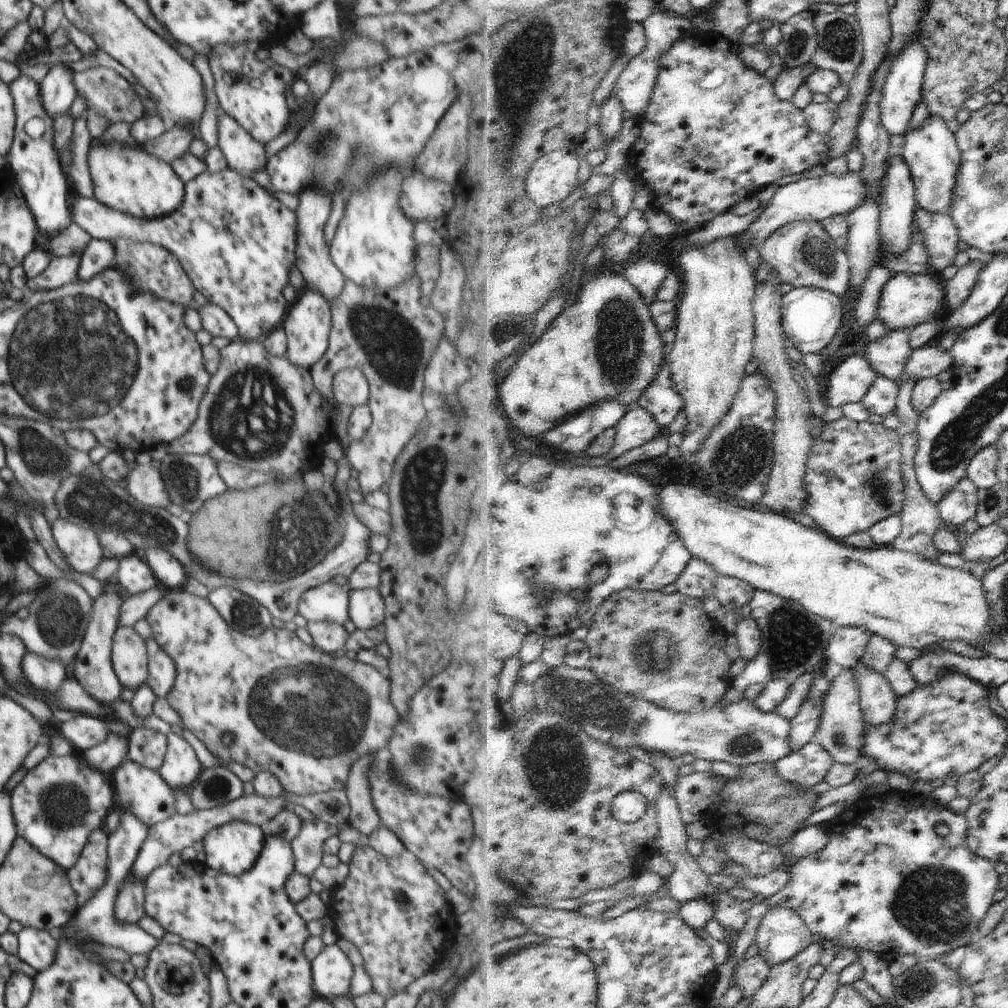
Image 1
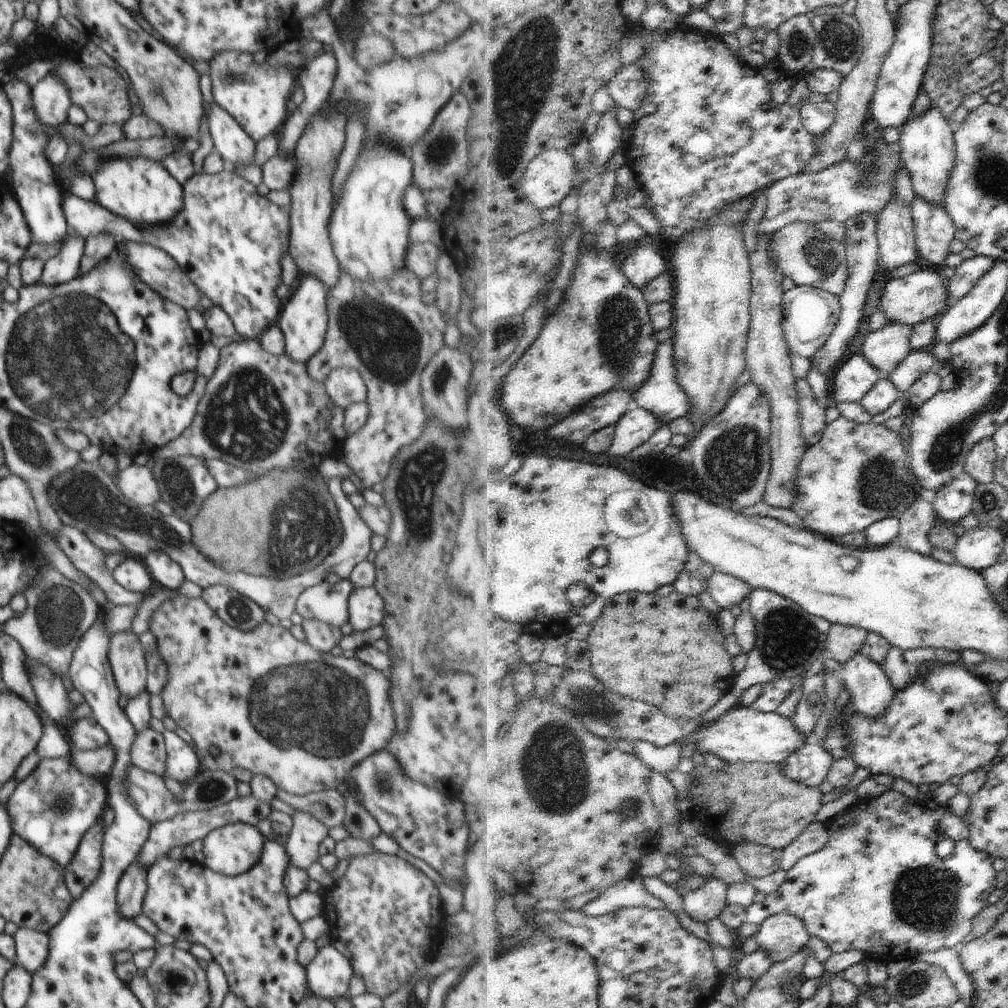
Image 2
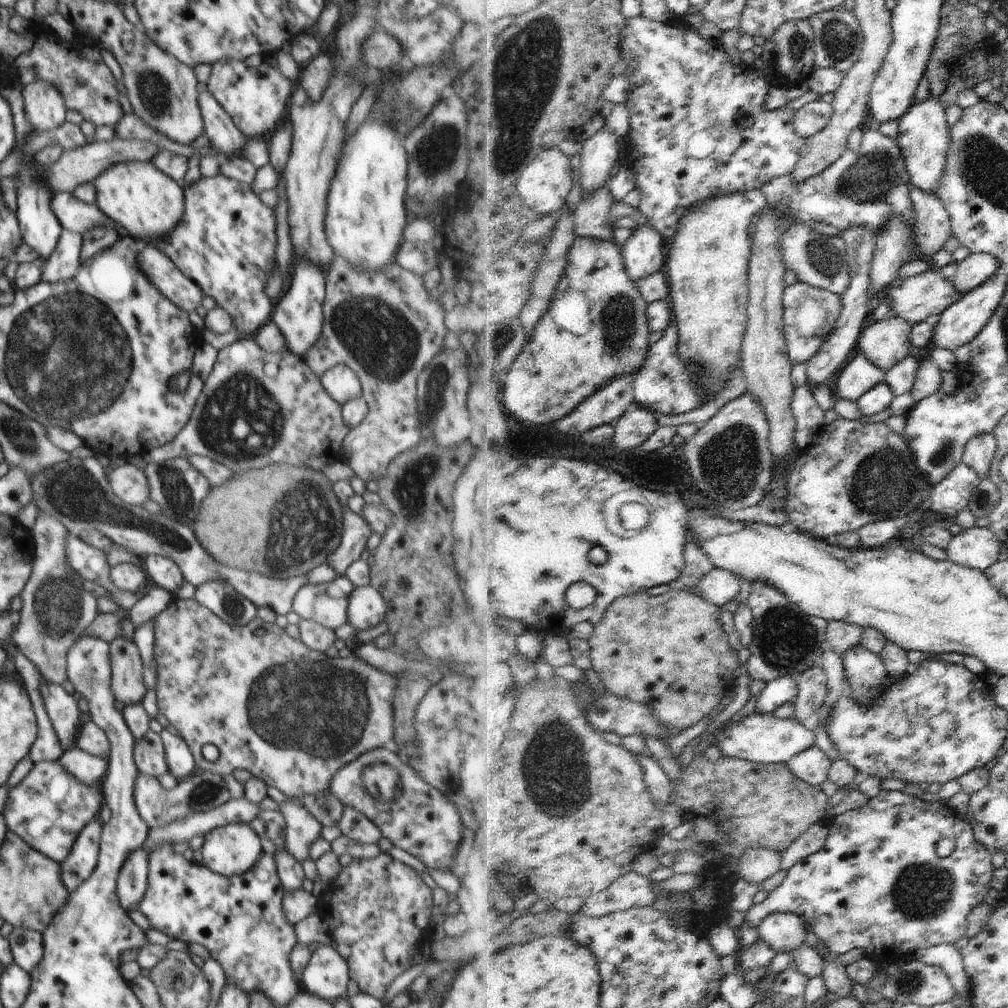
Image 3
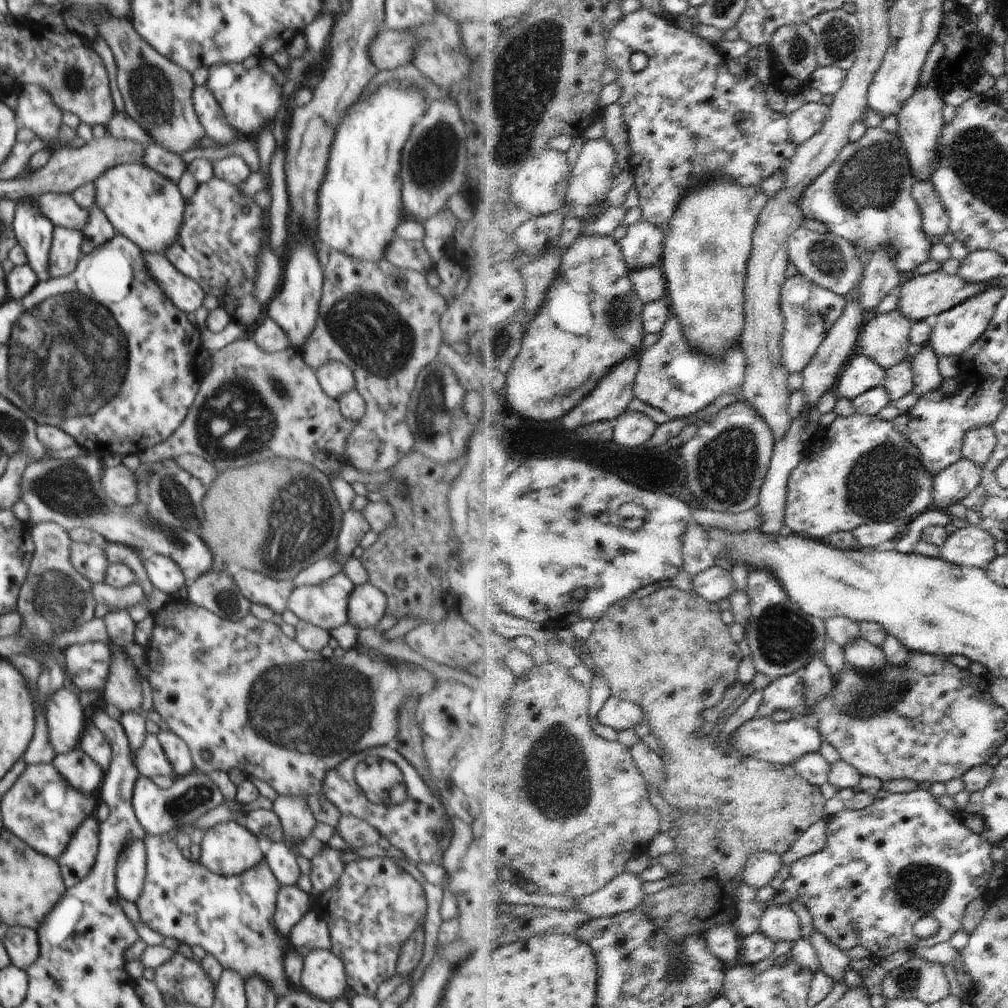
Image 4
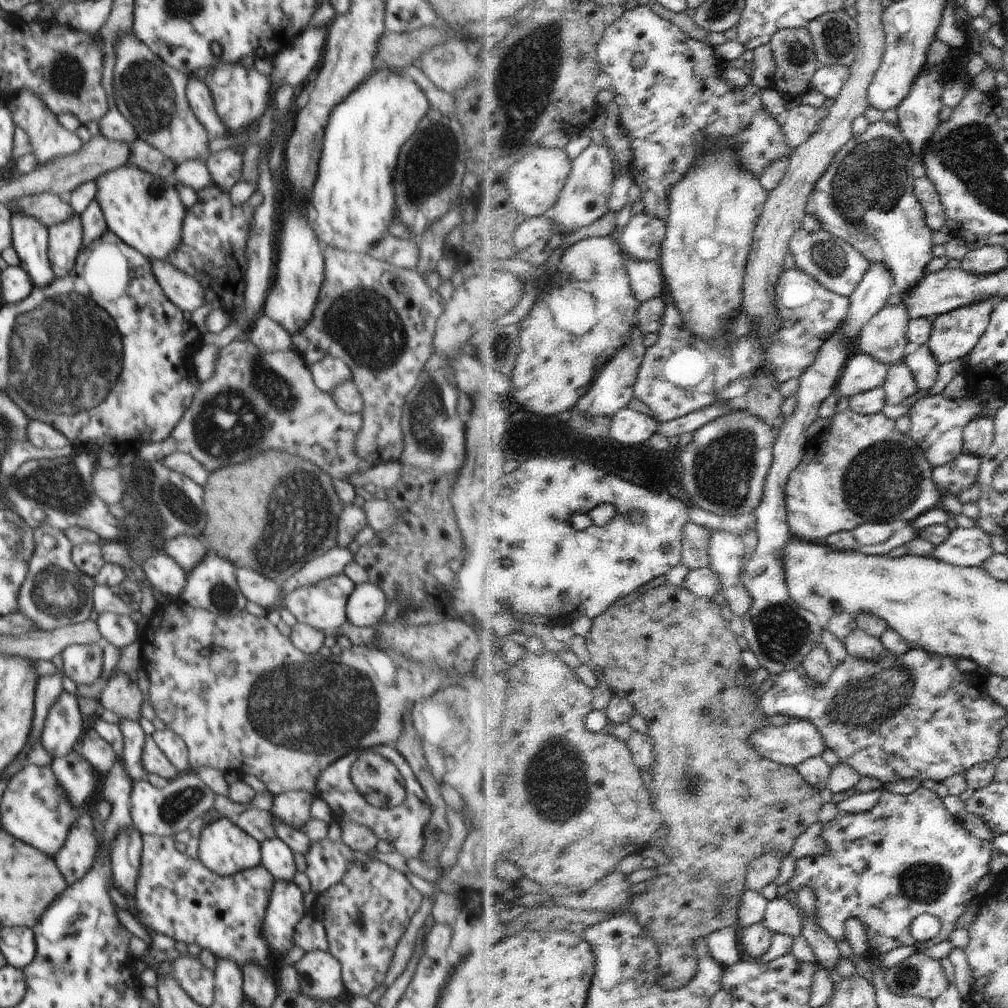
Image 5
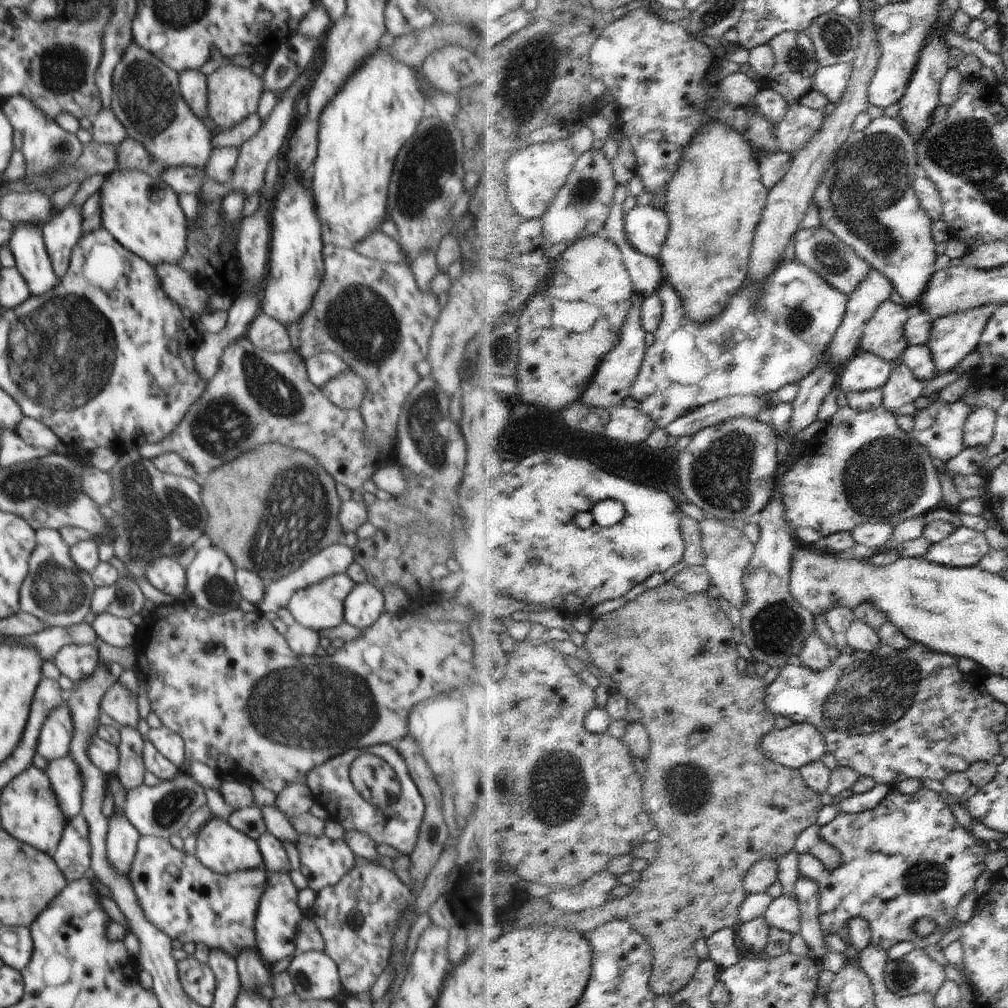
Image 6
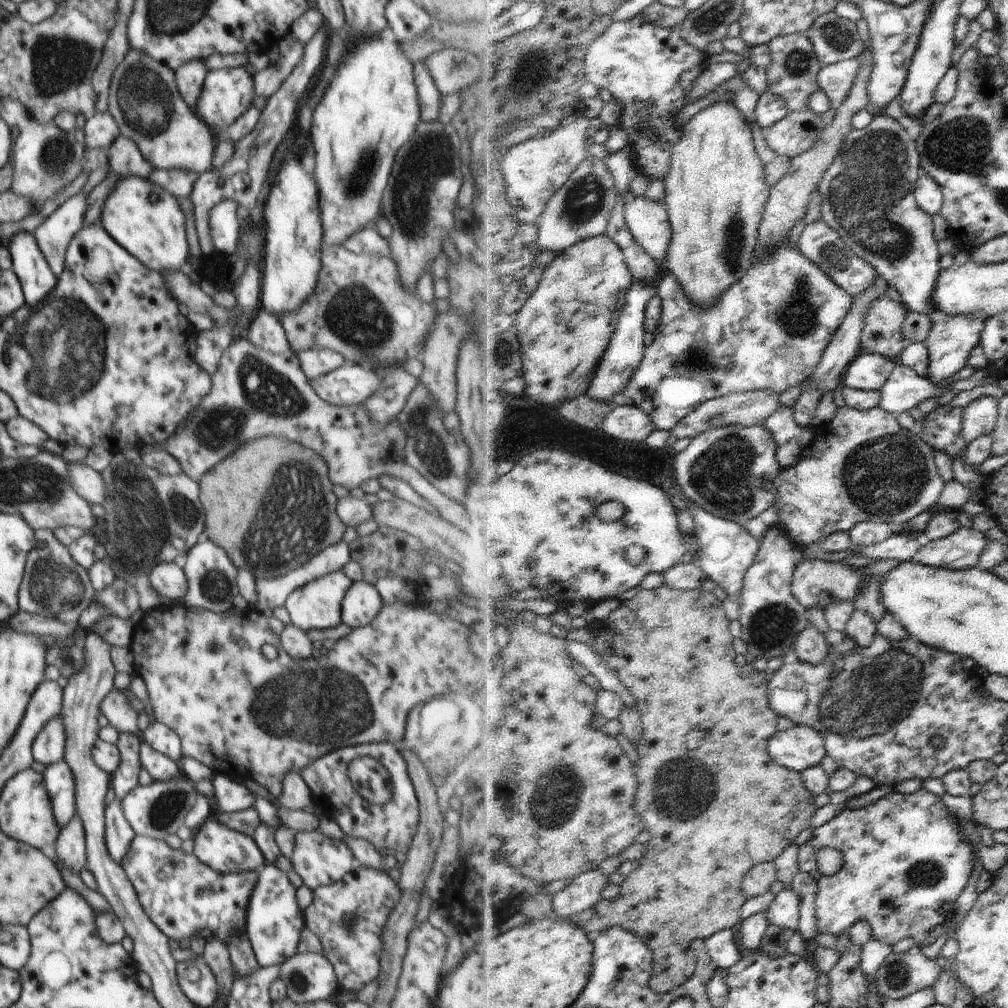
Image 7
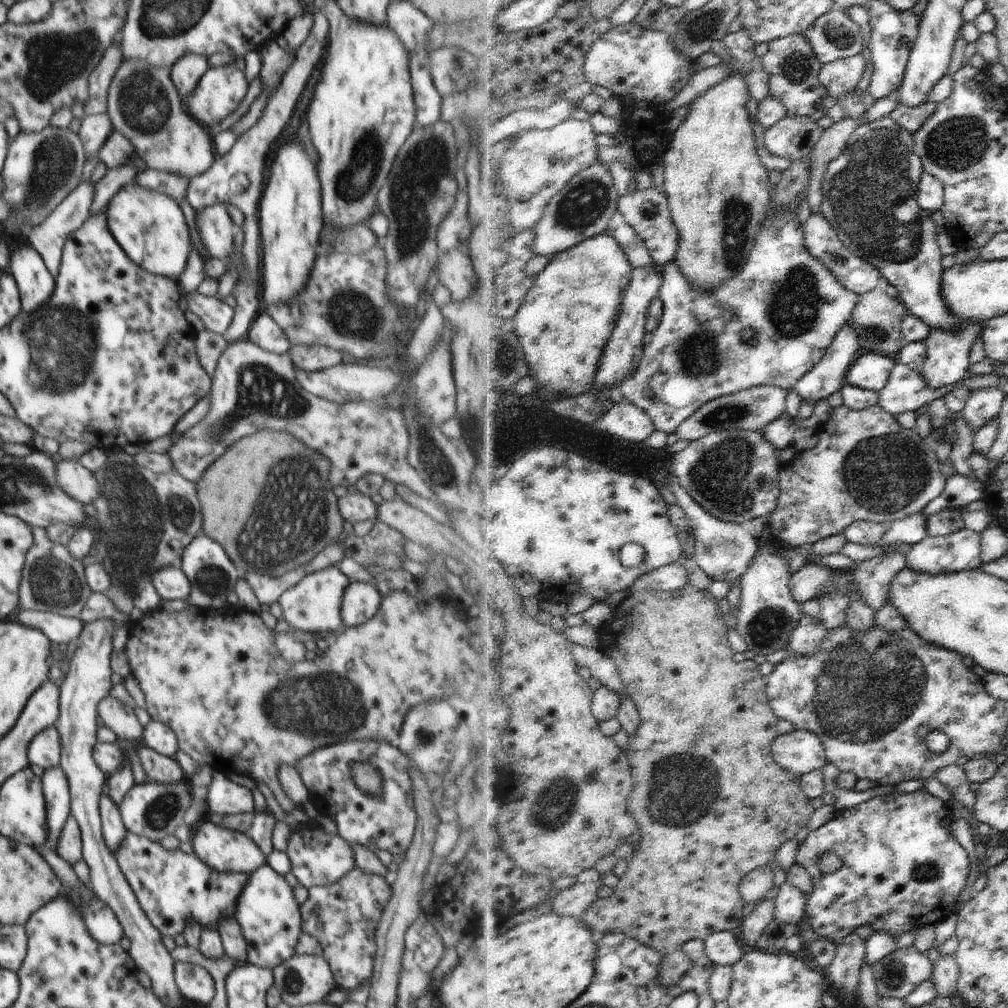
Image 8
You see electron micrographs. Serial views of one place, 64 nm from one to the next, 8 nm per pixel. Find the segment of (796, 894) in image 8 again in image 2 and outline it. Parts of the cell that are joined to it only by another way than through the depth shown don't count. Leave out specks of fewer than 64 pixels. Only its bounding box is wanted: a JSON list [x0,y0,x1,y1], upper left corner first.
[757,911,813,963]

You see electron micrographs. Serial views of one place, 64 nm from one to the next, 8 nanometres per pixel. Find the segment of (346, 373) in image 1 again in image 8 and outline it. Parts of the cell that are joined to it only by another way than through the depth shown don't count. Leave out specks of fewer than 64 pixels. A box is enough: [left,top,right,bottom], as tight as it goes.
[290,345,343,372]

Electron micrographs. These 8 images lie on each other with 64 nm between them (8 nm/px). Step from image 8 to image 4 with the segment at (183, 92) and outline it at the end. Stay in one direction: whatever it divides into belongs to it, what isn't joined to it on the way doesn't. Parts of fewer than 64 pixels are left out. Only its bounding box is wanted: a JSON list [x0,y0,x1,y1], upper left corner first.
[192,85,236,147]

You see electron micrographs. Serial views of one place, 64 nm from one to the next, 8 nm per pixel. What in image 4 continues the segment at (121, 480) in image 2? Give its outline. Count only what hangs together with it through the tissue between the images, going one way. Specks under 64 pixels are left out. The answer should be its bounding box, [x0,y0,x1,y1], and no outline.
[102,464,139,507]

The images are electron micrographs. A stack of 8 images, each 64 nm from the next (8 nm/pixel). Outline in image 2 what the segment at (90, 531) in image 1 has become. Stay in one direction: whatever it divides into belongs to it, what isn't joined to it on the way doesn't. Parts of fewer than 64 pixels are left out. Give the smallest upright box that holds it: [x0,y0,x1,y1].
[55,524,139,606]

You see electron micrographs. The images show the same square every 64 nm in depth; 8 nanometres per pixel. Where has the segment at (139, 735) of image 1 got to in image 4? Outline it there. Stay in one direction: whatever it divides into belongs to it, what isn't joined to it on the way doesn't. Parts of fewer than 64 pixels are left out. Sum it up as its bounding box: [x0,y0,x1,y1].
[133,733,175,777]

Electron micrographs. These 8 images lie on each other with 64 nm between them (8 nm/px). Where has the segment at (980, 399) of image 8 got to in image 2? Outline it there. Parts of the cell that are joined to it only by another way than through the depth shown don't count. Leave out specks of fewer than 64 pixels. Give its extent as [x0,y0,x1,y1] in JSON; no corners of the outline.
[965,439,995,484]

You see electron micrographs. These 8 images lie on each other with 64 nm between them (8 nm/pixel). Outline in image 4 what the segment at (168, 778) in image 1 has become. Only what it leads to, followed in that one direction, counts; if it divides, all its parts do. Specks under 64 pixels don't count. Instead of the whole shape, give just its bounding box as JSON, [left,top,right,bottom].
[157,730,195,777]

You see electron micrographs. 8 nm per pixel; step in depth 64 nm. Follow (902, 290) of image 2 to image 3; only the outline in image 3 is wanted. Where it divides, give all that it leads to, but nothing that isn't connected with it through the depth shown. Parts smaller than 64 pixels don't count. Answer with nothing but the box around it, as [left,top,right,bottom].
[886,269,964,325]

